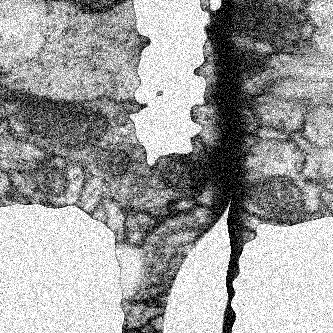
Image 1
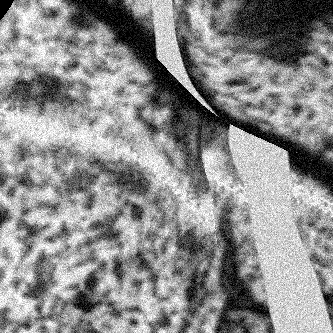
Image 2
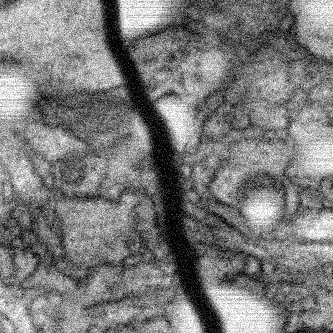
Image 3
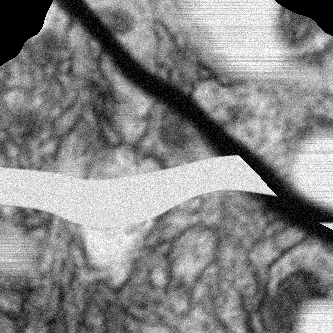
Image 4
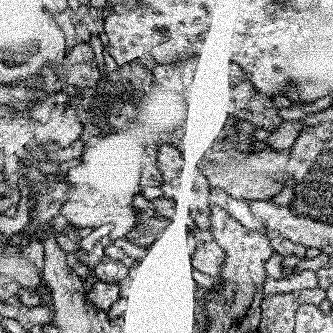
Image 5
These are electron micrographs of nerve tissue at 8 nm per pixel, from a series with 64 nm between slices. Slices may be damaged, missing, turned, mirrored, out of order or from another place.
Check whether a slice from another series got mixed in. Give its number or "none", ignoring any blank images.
2

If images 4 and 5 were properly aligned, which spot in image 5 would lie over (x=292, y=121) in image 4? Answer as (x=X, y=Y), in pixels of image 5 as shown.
(x=247, y=20)

